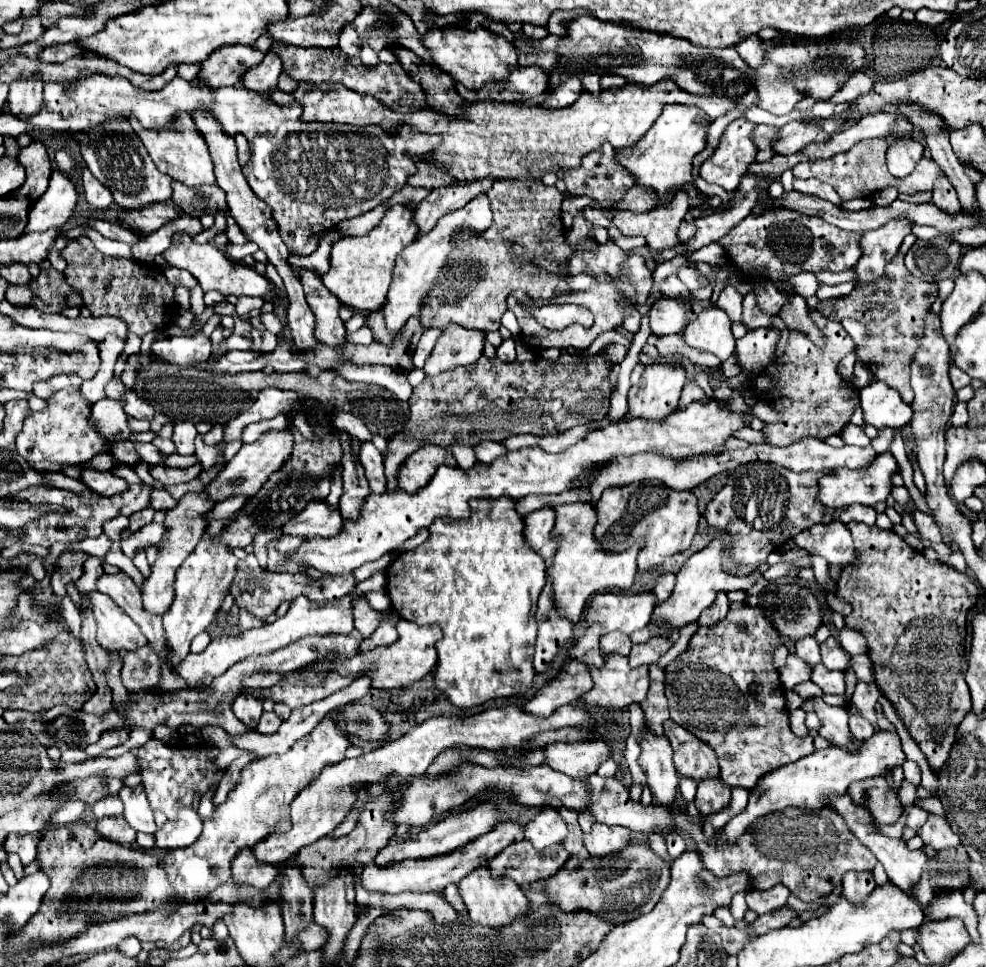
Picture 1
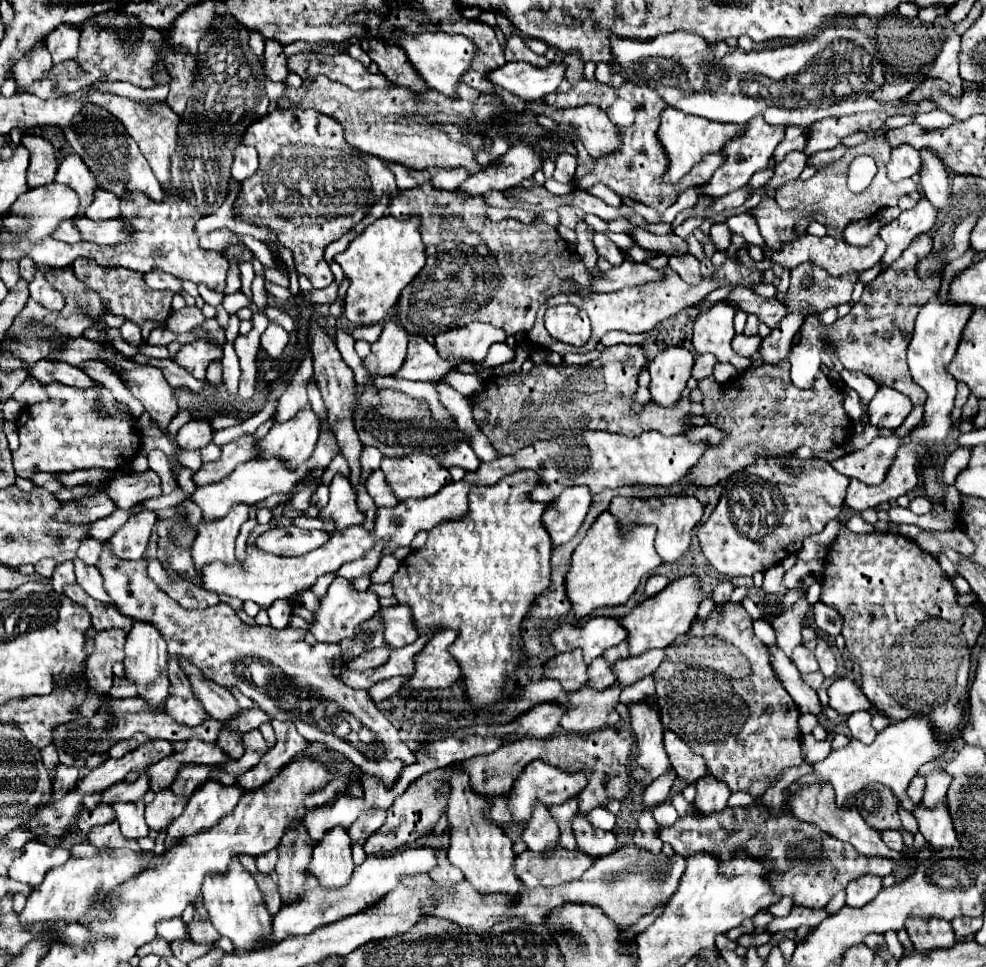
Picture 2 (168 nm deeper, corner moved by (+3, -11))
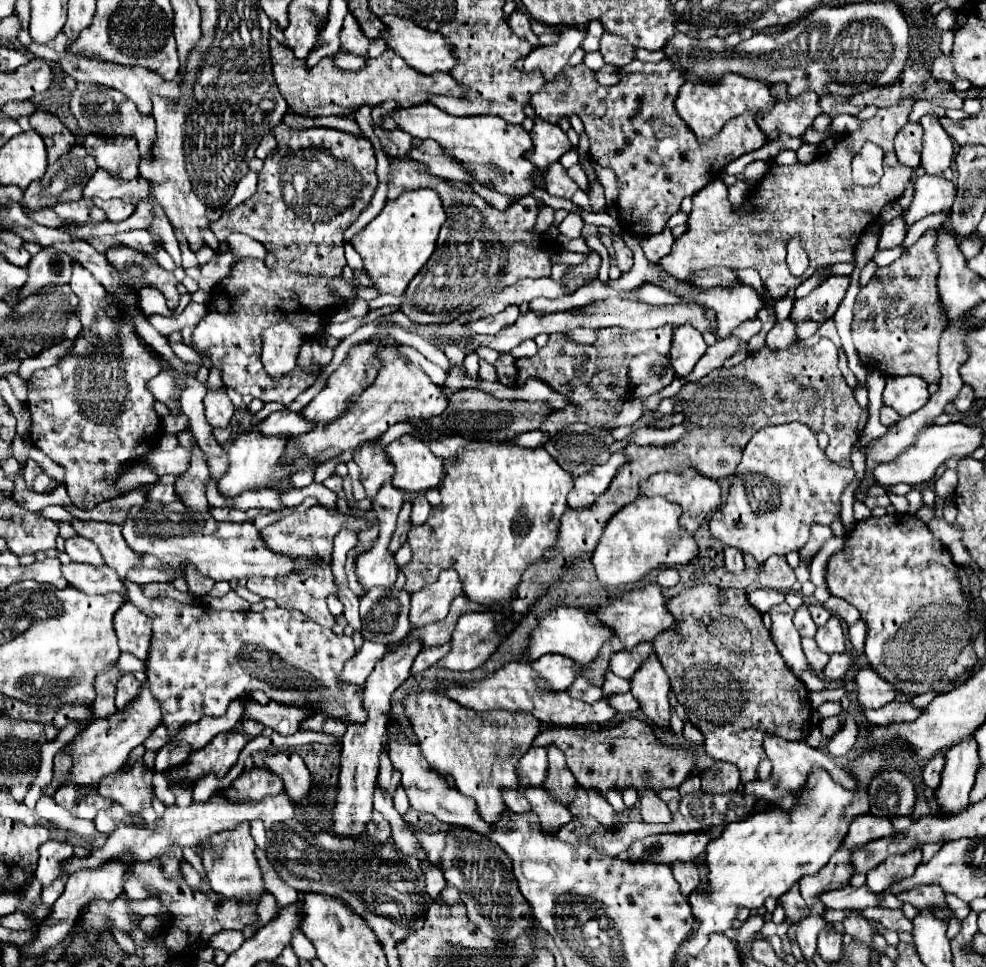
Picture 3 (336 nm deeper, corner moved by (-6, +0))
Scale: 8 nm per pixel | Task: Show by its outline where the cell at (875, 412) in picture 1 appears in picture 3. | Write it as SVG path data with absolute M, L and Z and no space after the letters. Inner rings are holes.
M887 377L887 385L883 389L883 403L893 407L901 417L921 409L927 401L927 383L921 377Z

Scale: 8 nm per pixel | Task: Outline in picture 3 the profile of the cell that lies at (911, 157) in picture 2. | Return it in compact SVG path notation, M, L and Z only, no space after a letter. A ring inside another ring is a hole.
M907 123L895 137L897 161L911 169L917 169L921 157L921 139L923 139L923 127L919 123Z

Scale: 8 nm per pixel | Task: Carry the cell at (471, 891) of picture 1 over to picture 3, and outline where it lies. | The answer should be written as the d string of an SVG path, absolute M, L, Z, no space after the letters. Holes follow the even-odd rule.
M417 693L405 699L405 711L417 735L423 757L441 773L455 779L457 789L477 803L479 817L495 829L497 823L507 821L511 811L503 801L501 789L515 789L515 763L531 747L533 737L541 731L543 723L529 713L475 713L457 701L435 695Z

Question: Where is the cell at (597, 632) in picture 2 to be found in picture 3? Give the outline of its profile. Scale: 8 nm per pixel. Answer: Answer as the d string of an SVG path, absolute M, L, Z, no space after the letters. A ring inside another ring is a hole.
M557 607L549 611L541 619L541 625L531 633L529 655L533 659L539 659L541 655L547 655L547 653L559 653L559 655L571 657L579 665L589 665L597 657L601 645L613 637L613 631L607 625L603 623L593 625L589 619L591 619L591 613L587 613L587 609Z

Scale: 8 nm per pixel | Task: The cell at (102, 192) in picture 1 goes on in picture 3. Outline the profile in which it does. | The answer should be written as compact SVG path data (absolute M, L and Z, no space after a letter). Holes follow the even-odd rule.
M121 199L93 201L93 203L95 203L97 207L101 207L101 209L107 213L107 219L109 219L109 221L123 221L123 219L127 219L127 217L135 211L133 205L129 205L129 203L121 201Z

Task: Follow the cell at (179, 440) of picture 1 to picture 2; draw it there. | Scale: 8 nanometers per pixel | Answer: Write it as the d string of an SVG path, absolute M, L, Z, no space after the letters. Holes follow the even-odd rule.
M198 418L198 420L190 420L188 424L184 424L178 430L178 444L184 450L194 450L194 448L204 448L206 444L212 442L212 426L208 420Z

